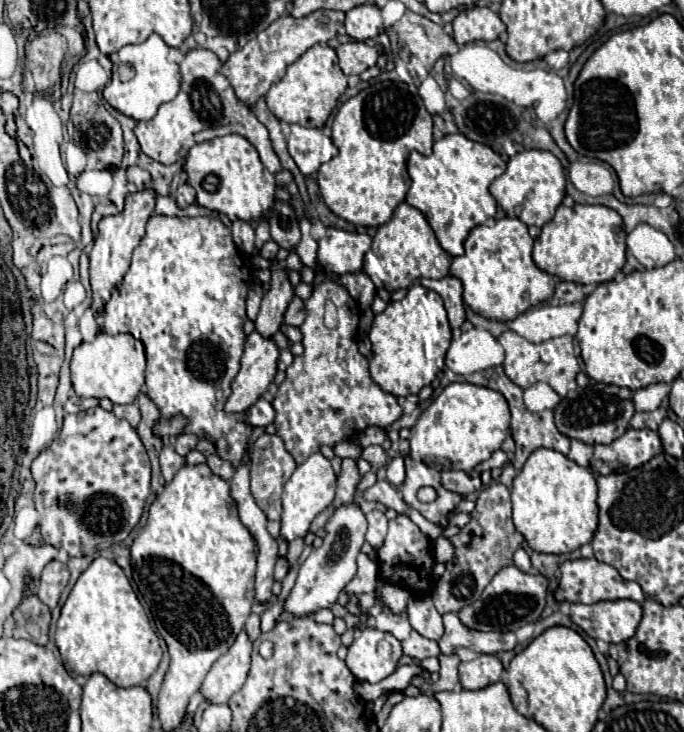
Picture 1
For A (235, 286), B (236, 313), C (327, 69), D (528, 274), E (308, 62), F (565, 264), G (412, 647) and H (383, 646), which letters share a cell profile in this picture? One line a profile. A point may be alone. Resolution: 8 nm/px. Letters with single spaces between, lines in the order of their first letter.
A B
C E
D
F
G
H

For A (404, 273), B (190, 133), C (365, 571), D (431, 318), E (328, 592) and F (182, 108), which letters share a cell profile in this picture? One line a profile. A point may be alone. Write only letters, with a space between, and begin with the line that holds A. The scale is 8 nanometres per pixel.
A
B F
C
D
E

